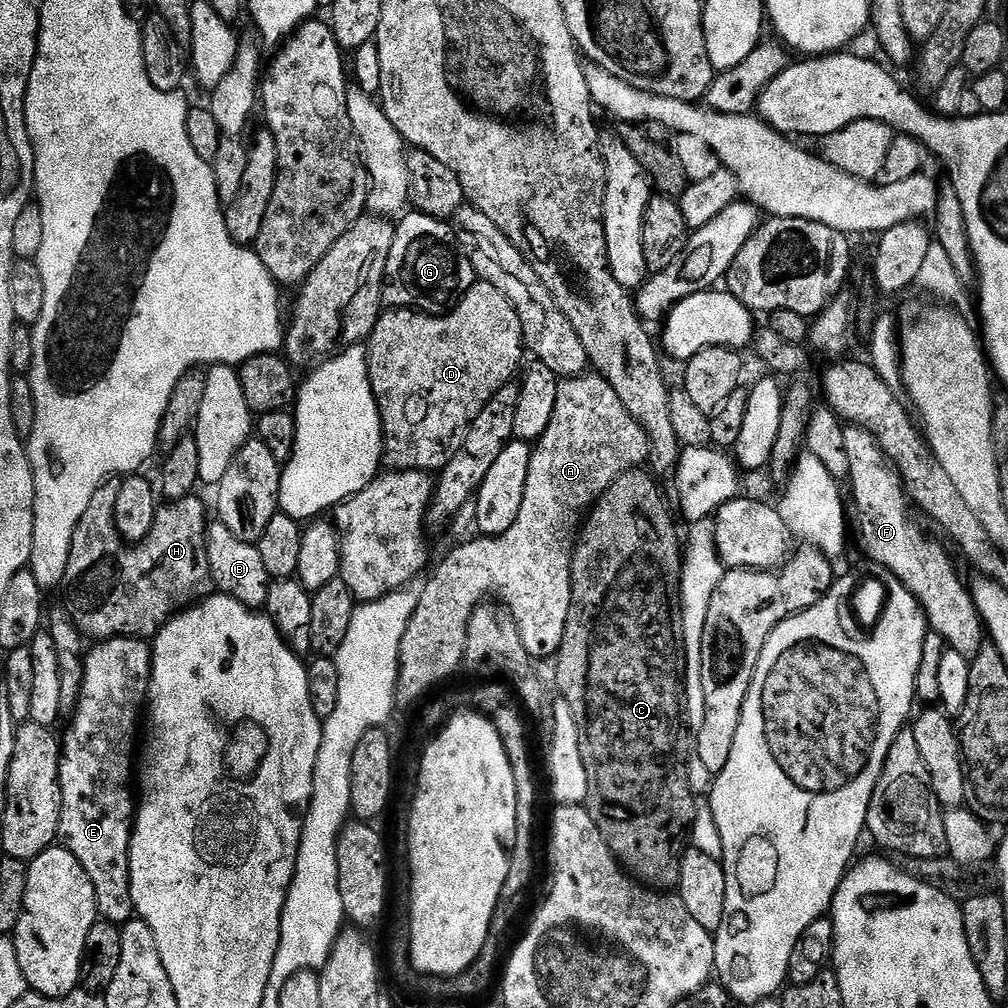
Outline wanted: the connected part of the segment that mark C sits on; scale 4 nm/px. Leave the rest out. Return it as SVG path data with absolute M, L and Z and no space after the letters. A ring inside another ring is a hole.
M643 467L631 468L612 483L610 490L606 490L606 494L602 494L587 513L572 552L572 605L566 618L566 630L562 634L562 646L556 651L554 663L559 695L570 706L570 710L574 710L576 725L580 728L582 762L585 763L586 777L589 778L586 807L594 826L598 826L602 838L617 860L639 883L652 890L672 890L680 883L680 857L686 851L686 841L696 817L698 796L692 793L695 792L694 785L688 779L687 764L694 752L690 712L700 708L700 691L693 661L691 664L688 660L683 622L680 620L680 571L684 569L682 532L676 529L655 479L657 477Z

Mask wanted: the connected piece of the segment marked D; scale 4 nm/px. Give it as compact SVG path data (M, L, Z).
M485 280L476 282L469 292L467 289L447 314L425 314L410 308L381 311L366 347L370 386L384 427L383 463L392 470L429 474L445 468L458 454L472 420L517 375L520 359L526 356L514 306L510 306L502 290L494 290Z

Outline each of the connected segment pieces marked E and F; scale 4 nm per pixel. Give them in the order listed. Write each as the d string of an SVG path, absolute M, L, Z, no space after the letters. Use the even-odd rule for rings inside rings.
M118 636L111 640L106 640L95 645L97 648L84 656L84 677L82 678L82 694L76 703L76 711L71 713L68 724L68 733L62 736L62 747L60 750L60 831L58 833L59 843L78 862L82 862L82 870L90 874L90 882L94 886L94 898L96 899L96 915L99 919L107 920L110 924L123 926L133 919L134 909L132 907L132 891L130 890L130 842L132 841L132 825L134 823L134 813L138 807L137 801L132 800L132 792L128 789L128 783L134 780L134 764L132 768L132 743L136 740L136 719L141 719L142 709L148 699L148 682L152 673L152 650L143 639L131 636Z
M848 426L844 429L846 438L846 454L850 458L850 474L848 480L852 484L852 500L856 503L856 520L860 523L860 544L864 552L876 564L881 564L883 570L889 576L896 576L914 594L924 610L924 616L928 619L929 629L942 634L945 645L951 651L969 658L978 654L978 650L986 642L986 629L983 620L980 619L980 611L976 609L976 603L972 597L969 585L964 584L962 577L956 573L956 564L948 557L948 552L936 540L931 540L920 529L918 521L912 517L908 509L910 497L904 491L904 482L900 478L900 471L892 464L892 459L876 445L874 439L864 428Z

